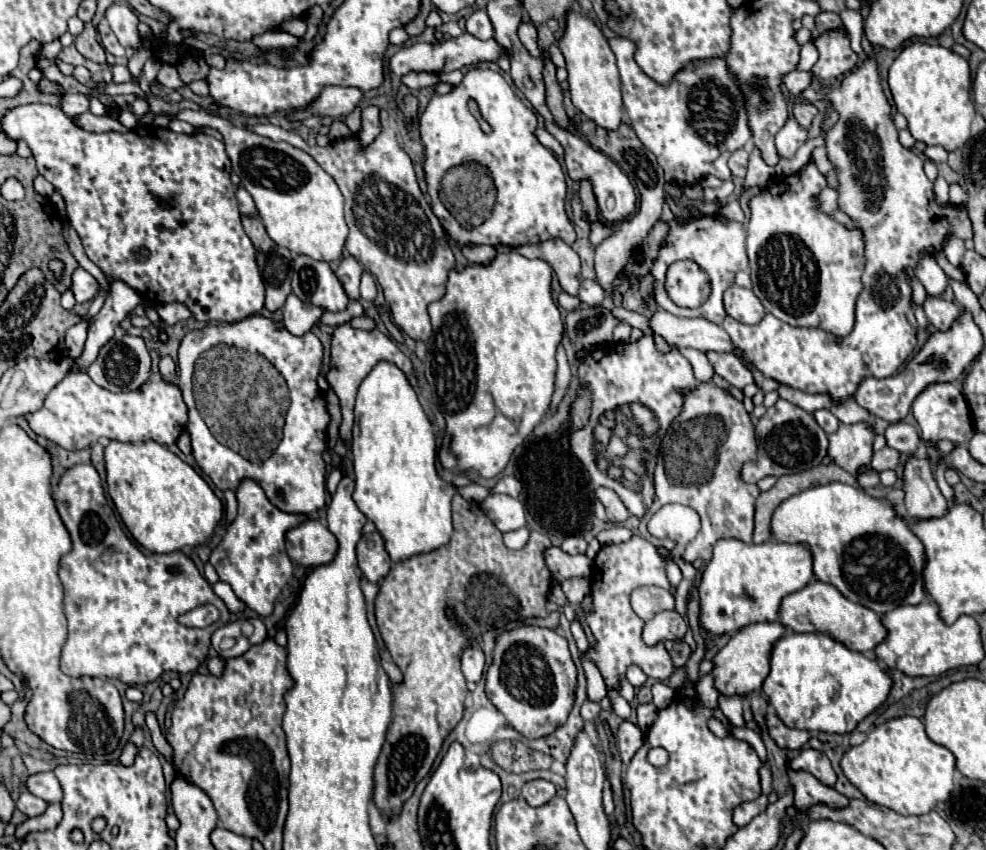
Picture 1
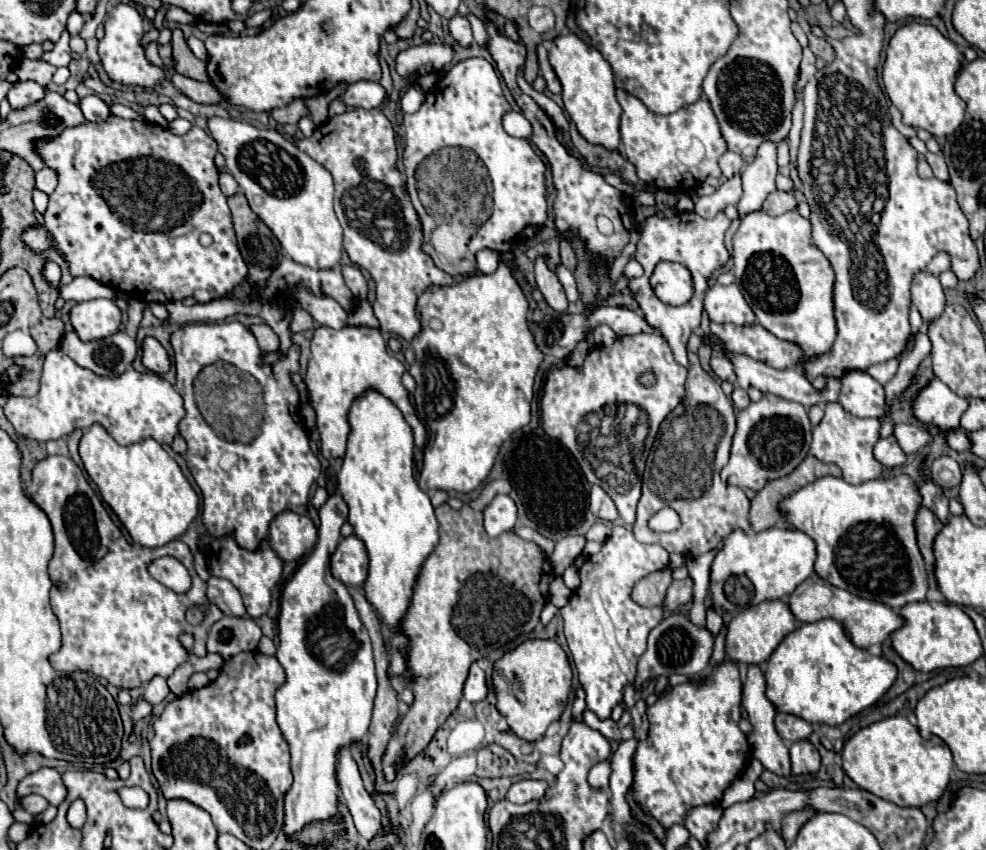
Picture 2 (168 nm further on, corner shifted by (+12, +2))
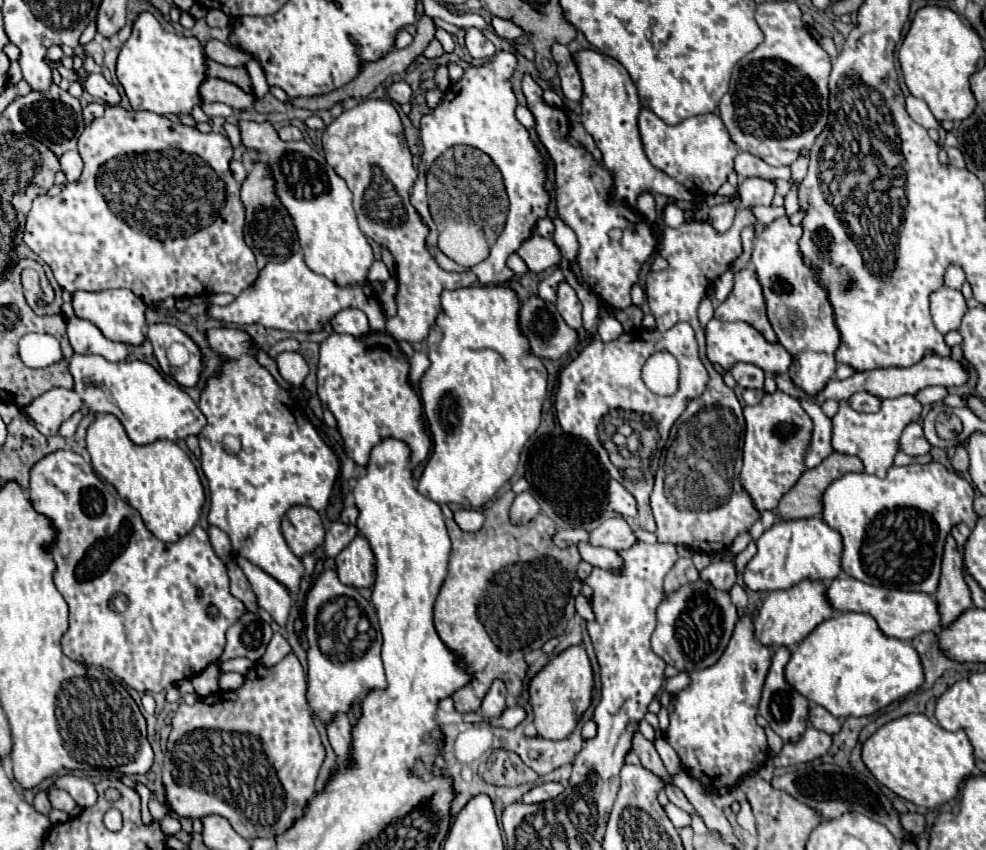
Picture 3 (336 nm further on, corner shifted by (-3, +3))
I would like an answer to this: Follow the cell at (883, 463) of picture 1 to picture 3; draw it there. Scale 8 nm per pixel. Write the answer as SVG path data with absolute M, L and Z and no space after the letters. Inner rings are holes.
M919 423L907 425L907 429L901 435L901 451L907 455L925 455L929 453L931 445L923 435L923 429Z

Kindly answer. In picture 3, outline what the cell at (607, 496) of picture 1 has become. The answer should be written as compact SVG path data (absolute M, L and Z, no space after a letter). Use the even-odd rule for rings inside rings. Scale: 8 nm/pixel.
M611 481L609 485L609 505L617 515L625 519L633 519L637 515L635 497L619 481Z

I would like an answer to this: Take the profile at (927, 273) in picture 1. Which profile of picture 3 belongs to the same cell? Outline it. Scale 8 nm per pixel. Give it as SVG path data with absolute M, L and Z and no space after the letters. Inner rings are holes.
M941 287L939 291L931 295L933 323L935 323L935 329L943 335L959 329L965 311L967 311L967 305L965 305L965 297L961 291Z

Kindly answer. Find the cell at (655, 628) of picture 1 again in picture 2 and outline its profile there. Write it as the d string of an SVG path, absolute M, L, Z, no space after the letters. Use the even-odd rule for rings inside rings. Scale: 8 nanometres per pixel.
M690 578L672 582L672 586L668 588L668 594L662 602L662 610L666 610L666 612L680 610L686 602L690 602L690 598L692 598L692 580Z

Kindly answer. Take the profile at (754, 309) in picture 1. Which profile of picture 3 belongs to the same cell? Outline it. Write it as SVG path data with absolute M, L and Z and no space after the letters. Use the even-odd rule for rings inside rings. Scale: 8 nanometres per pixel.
M747 267L735 273L735 285L729 297L715 309L719 321L745 321L755 327L769 343L777 343L777 337L767 321L765 299L755 269Z

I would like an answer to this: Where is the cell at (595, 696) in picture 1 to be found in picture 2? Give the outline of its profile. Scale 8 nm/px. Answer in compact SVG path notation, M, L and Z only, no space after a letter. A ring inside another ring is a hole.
M578 686L576 696L574 696L574 704L572 704L572 714L576 720L582 720L582 712L586 708L586 692L582 686Z

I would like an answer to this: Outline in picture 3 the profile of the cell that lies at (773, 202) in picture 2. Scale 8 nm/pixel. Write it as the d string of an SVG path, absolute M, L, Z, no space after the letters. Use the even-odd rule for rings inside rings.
M755 207L753 209L753 213L759 217L759 221L761 223L771 223L771 221L775 221L777 217L783 217L785 215L785 209L783 207Z

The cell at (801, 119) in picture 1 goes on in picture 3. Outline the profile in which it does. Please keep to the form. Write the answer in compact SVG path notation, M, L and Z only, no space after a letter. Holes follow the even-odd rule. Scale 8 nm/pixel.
M737 153L735 157L735 173L741 177L761 177L769 181L777 179L791 179L791 169L789 167L769 167L763 159L751 155L751 153Z

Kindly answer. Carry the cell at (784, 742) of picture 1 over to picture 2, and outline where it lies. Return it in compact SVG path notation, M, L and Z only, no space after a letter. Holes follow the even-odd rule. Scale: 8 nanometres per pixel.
M778 712L776 718L774 718L774 726L776 726L776 732L780 734L780 738L790 740L790 742L804 740L812 734L812 724L808 724L802 718L790 716L790 714L780 714Z

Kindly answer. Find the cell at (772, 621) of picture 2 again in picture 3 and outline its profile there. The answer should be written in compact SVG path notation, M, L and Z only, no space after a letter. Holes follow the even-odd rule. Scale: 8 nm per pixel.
M805 579L791 589L773 591L755 615L755 637L765 645L785 645L793 647L803 641L821 621L833 617L833 607L827 599L827 583Z

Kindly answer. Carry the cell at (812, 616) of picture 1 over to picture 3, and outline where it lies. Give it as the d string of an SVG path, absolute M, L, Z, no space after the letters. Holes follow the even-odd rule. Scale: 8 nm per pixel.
M843 575L843 577L837 577L835 581L831 581L827 595L829 595L831 605L837 611L869 613L871 617L875 617L875 621L879 623L879 629L885 635L895 637L895 639L903 639L903 641L911 641L919 633L933 631L941 621L935 597L929 593L921 593L921 591L899 591L899 589L875 587L875 585L863 583L855 577Z

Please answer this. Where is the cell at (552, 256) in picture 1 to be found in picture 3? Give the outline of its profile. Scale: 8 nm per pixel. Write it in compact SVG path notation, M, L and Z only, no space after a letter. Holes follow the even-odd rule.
M563 281L557 289L557 311L571 329L581 327L581 301L577 299L575 289L567 281Z

